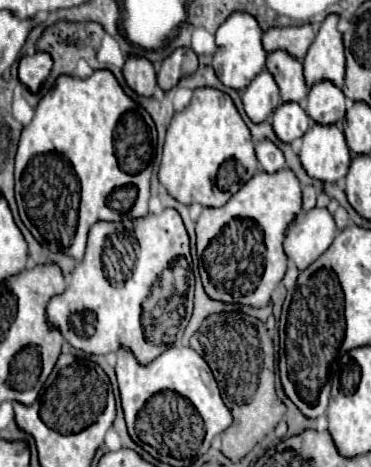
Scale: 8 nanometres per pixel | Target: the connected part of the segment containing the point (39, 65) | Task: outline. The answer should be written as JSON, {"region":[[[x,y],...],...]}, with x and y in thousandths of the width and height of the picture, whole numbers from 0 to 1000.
{"region":[[[100,109],[89,118],[67,118],[51,126],[51,169],[67,178],[89,199],[100,199],[137,156],[137,118],[121,109]]]}

